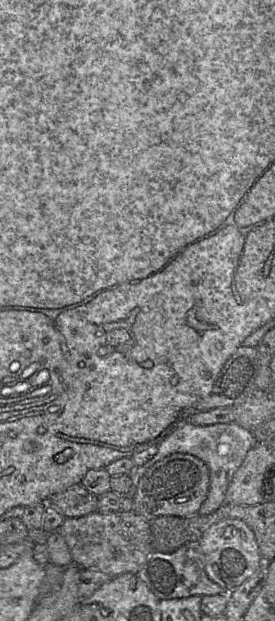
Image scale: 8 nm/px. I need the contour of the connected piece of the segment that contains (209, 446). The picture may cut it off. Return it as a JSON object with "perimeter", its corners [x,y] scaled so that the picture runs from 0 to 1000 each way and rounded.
{"perimeter":[[[665,680],[636,686],[571,717],[567,731],[527,747],[491,750],[469,762],[480,775],[480,789],[495,784],[509,768],[571,742],[640,729],[695,731],[735,741],[760,754],[764,783],[753,800],[716,828],[753,829],[818,810],[829,783],[902,726],[935,715],[916,694],[869,686],[855,680],[775,684],[705,684]]]}

